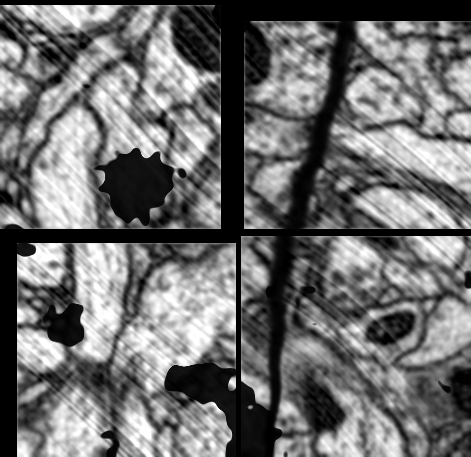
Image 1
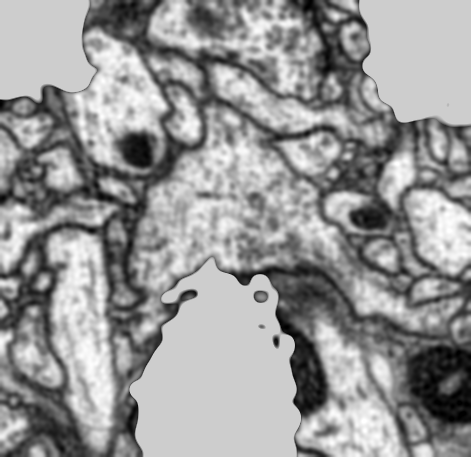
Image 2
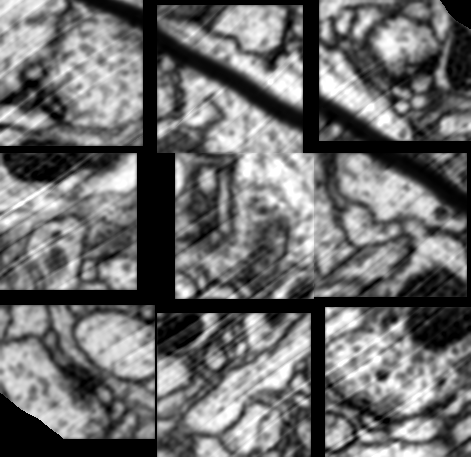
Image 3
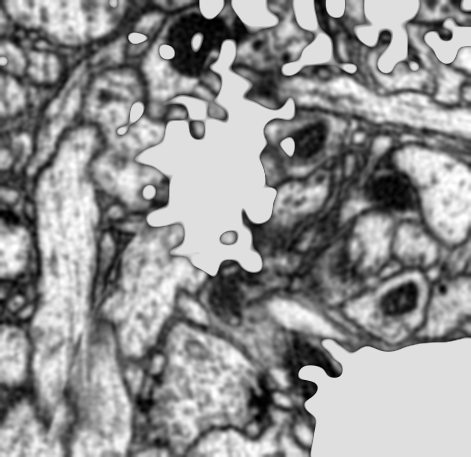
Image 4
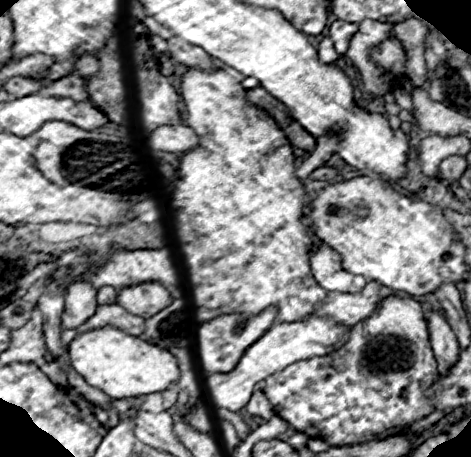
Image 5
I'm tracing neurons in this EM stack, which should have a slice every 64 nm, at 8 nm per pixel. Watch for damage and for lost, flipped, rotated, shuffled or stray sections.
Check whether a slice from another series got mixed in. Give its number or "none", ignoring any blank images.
none

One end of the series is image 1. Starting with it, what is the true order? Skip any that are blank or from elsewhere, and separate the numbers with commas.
1, 4, 3, 5, 2

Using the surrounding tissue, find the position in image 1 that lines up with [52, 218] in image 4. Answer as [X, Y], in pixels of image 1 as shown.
[49, 206]

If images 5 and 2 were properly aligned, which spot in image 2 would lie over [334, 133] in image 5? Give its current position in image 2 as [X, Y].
[86, 213]

